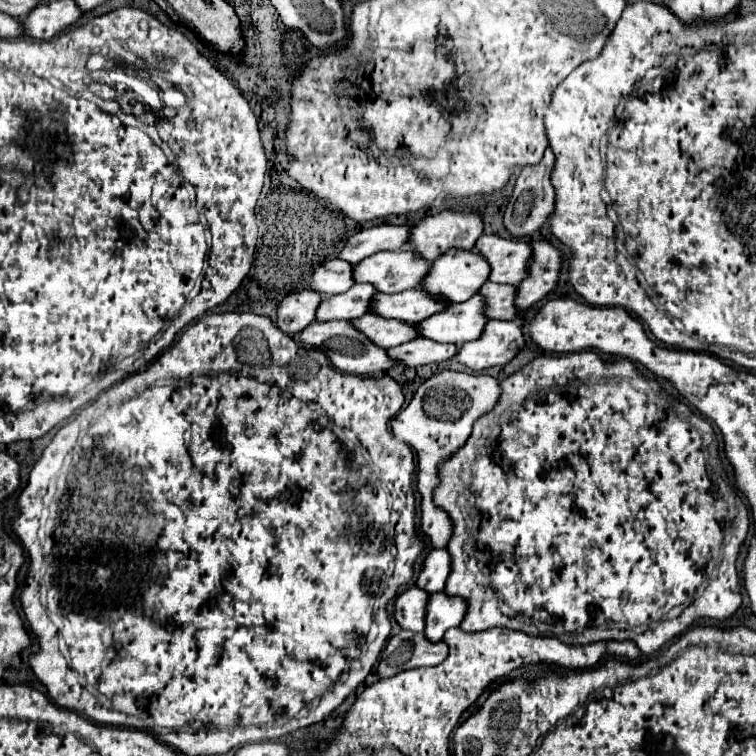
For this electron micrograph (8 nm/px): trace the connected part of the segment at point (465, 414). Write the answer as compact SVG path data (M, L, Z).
M441 371L429 377L413 395L411 403L399 411L399 415L391 421L393 435L407 441L419 459L419 475L417 489L421 493L421 529L429 537L433 547L445 547L451 533L451 517L443 513L433 501L433 489L439 483L439 465L447 461L453 453L459 451L467 443L471 435L473 423L495 409L501 397L501 385L495 377L487 373L461 373L461 371Z

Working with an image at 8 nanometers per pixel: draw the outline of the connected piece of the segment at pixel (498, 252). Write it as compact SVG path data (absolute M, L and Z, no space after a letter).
M483 233L475 249L489 261L493 283L519 285L527 277L527 261L531 261L531 243L523 239L505 239Z

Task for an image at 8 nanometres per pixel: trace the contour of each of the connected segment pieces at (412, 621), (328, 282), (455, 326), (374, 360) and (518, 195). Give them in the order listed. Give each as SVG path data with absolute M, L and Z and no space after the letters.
M411 587L395 599L395 619L407 631L423 631L423 615L427 615L427 591Z
M325 261L321 267L317 267L311 279L311 289L319 291L321 295L345 293L351 289L351 285L355 285L355 281L351 281L351 269L355 269L355 265L347 265L347 261Z
M481 295L471 297L459 305L451 305L443 313L437 313L419 323L419 333L437 343L455 343L465 345L467 341L479 337L483 333L483 325L487 325L485 303Z
M351 321L313 323L299 337L301 337L301 343L305 347L323 349L325 355L331 359L333 367L337 367L343 373L375 375L379 371L387 371L387 369L399 365L399 361L391 361L391 357L387 357L387 351L385 349L379 349L377 345L371 345L371 341L367 341L367 337L363 337L363 333L359 333L359 329L355 329L351 325Z
M547 147L543 159L537 165L525 165L521 173L517 175L513 195L505 211L505 227L513 237L535 233L551 217L551 209L555 205L555 189L551 189L551 169L553 167L555 167L555 155L551 153L551 147Z

